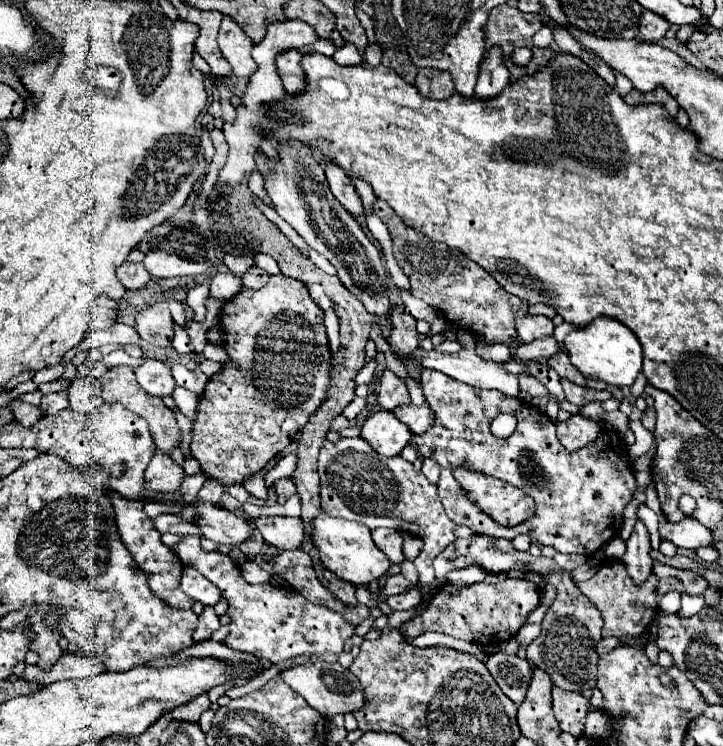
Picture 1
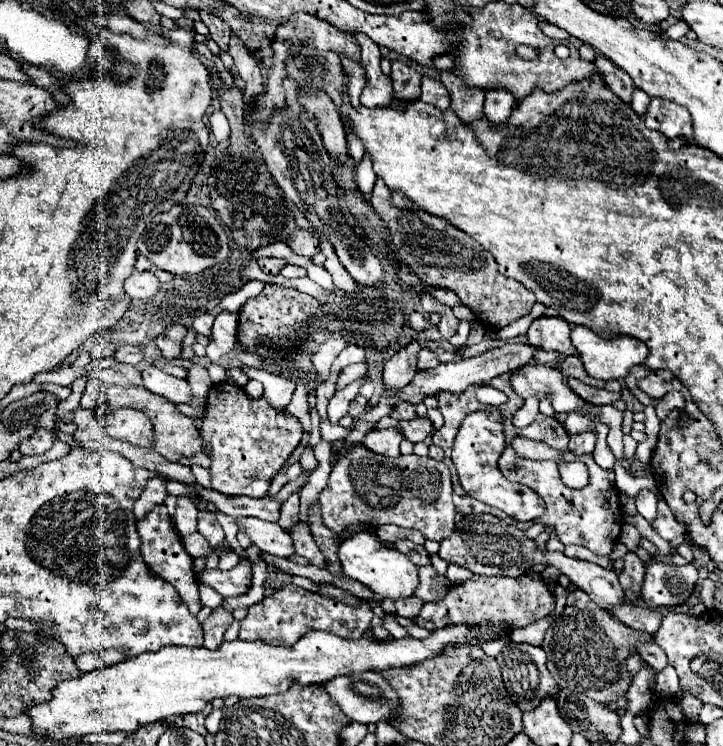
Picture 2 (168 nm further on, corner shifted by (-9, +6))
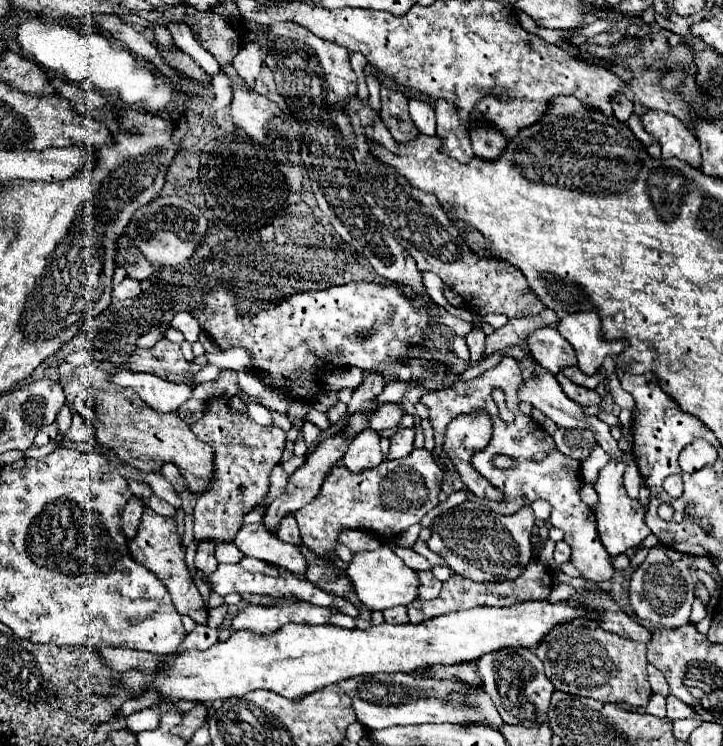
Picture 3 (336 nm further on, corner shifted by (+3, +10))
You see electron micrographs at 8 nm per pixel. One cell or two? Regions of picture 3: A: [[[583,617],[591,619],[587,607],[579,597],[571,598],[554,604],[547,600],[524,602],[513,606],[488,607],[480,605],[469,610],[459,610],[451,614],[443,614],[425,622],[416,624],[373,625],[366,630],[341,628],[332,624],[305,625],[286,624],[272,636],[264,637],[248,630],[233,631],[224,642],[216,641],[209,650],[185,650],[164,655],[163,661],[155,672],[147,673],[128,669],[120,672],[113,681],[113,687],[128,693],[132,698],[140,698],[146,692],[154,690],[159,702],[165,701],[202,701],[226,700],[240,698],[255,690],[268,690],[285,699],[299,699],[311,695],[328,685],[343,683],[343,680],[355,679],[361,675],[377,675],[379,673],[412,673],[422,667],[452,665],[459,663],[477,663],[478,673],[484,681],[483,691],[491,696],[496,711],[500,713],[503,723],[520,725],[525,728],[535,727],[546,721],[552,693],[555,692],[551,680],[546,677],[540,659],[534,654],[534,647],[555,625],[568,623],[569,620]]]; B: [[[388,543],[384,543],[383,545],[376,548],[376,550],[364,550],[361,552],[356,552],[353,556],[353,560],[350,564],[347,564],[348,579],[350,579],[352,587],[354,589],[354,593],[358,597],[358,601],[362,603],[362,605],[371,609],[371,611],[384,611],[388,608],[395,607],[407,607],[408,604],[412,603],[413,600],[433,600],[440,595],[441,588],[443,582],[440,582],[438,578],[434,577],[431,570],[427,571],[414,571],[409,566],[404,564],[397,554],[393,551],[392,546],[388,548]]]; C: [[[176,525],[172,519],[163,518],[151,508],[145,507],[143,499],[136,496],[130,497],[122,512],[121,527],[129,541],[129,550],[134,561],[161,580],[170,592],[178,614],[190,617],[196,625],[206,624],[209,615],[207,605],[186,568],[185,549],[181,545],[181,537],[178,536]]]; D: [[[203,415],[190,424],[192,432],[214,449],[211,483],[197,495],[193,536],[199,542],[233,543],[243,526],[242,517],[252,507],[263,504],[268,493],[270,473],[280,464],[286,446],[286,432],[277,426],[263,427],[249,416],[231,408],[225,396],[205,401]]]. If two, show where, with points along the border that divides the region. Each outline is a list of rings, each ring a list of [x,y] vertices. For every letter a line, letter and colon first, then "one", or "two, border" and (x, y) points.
A: two, border (532, 649), (522, 646), (501, 647), (498, 650), (488, 651), (483, 654), (477, 662)
B: two, border (417, 571), (417, 580), (419, 582), (416, 592), (417, 598)
C: two, border (144, 506), (135, 534), (129, 541)
D: one

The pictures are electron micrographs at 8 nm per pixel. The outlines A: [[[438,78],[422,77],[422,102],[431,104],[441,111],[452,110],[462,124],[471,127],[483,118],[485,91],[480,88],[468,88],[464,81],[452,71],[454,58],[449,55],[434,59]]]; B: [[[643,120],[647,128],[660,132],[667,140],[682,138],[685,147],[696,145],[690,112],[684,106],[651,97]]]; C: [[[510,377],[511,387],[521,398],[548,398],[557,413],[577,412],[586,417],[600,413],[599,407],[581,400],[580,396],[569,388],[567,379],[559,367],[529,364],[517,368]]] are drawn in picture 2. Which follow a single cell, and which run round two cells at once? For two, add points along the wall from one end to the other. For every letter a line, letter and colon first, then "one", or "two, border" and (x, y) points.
A: two, border (438, 78), (448, 92), (449, 108)
B: one
C: one

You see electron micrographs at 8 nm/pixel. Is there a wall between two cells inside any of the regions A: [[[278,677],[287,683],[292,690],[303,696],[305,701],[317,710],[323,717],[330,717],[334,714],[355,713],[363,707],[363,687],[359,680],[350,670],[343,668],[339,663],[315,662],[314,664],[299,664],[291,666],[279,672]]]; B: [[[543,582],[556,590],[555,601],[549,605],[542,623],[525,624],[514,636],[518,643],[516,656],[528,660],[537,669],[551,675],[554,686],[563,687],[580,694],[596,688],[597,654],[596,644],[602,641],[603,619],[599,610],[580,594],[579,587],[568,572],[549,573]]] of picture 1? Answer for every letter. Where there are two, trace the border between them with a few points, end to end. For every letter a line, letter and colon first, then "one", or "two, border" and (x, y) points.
A: one
B: two, border (540, 625), (538, 634), (525, 648), (526, 658)

